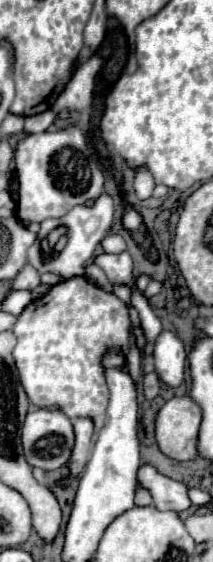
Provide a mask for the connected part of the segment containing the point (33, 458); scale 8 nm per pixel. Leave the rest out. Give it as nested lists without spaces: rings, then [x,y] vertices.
[[[43,408],[27,414],[25,426],[23,426],[23,450],[31,466],[37,466],[43,470],[59,470],[71,460],[73,444],[75,444],[75,434],[73,434],[71,420],[61,410]]]

